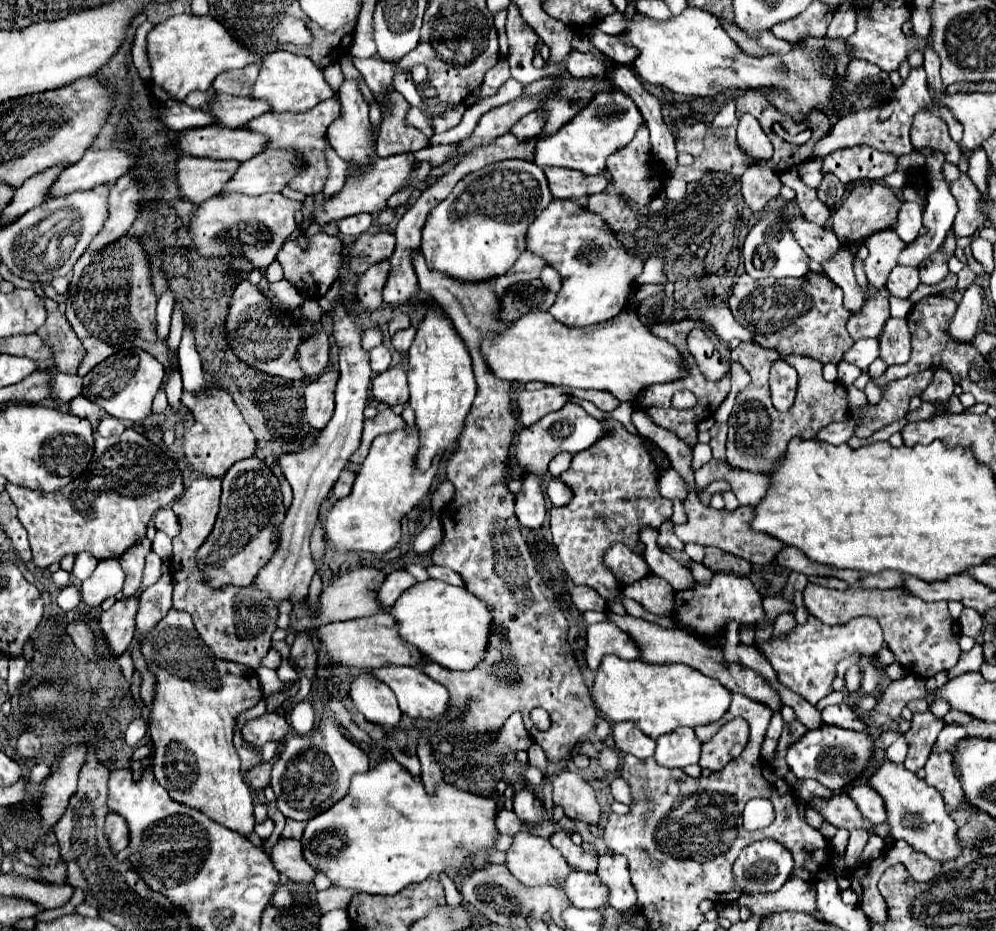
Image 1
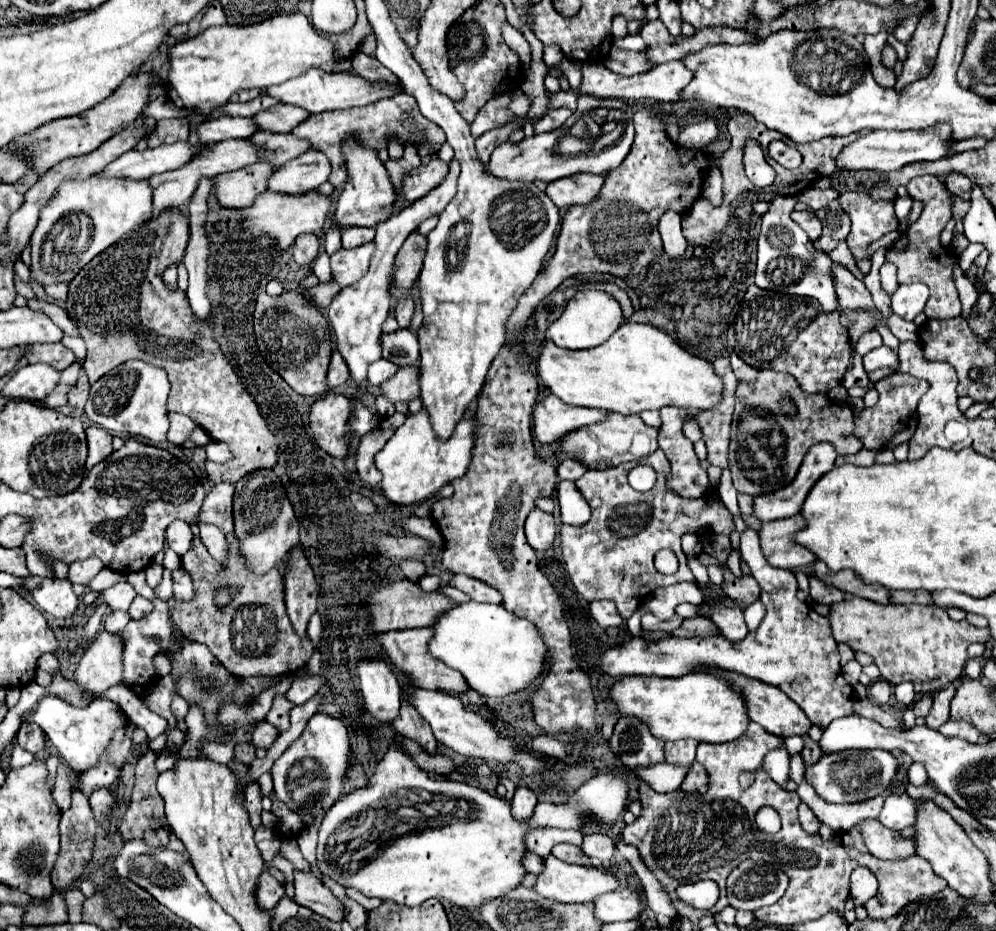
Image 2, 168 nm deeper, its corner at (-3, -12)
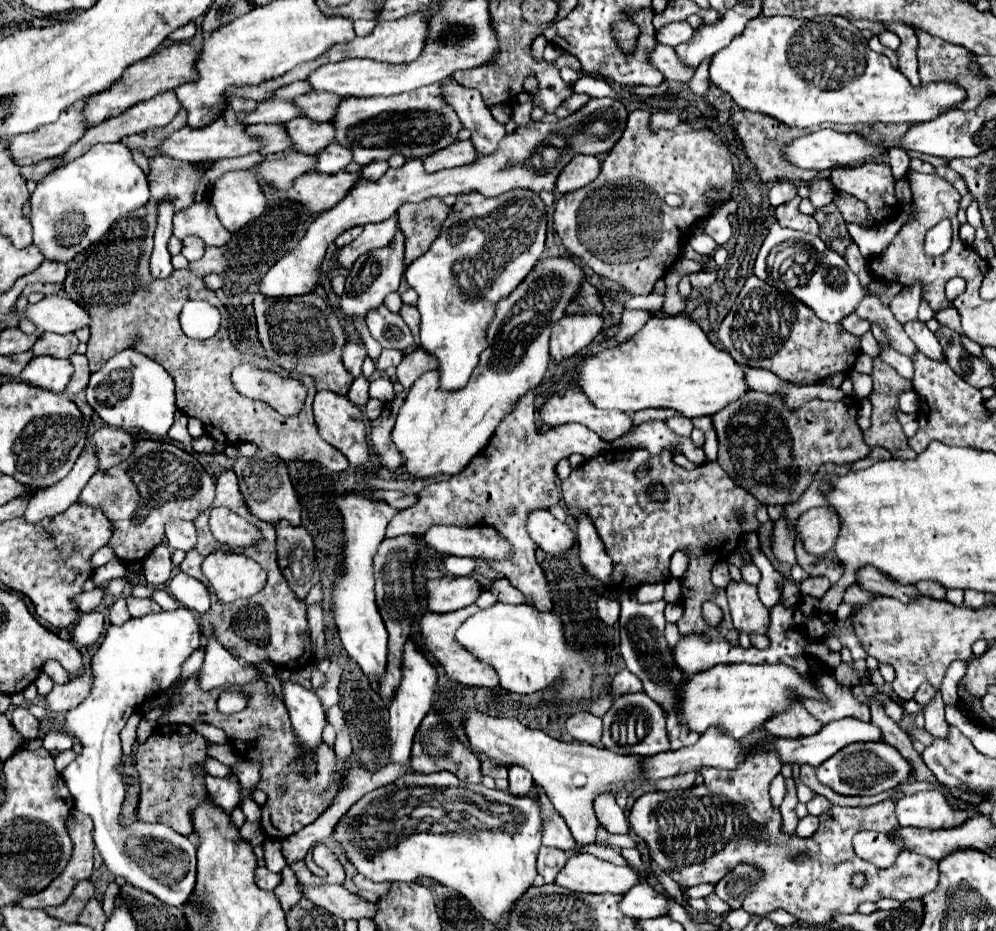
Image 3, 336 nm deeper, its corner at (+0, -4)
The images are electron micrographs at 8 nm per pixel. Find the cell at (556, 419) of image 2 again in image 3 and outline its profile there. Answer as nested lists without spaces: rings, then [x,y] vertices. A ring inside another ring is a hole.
[[[578,388],[568,390],[566,396],[550,396],[542,406],[540,416],[550,428],[568,422],[584,424],[606,442],[624,436],[632,428],[630,414],[624,414],[620,410],[600,410],[588,402],[588,396],[582,396]]]

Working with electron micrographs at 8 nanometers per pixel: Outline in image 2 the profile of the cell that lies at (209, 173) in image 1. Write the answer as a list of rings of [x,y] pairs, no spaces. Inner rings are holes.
[[[255,162],[237,172],[225,172],[223,176],[213,176],[215,198],[223,208],[245,208],[253,204],[255,196],[267,190],[267,178],[275,170],[269,164]]]

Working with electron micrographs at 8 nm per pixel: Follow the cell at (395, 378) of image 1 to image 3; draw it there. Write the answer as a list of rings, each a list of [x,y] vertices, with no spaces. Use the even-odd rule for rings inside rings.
[[[416,348],[412,354],[402,358],[402,362],[398,364],[396,376],[398,376],[398,382],[408,390],[418,380],[418,376],[422,376],[428,370],[436,370],[436,360],[432,360],[432,356],[424,352],[424,348]]]

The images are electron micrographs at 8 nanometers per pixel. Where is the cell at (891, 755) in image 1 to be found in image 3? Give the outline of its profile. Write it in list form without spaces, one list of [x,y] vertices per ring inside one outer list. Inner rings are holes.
[[[816,796],[814,800],[810,800],[808,804],[808,814],[812,814],[812,816],[820,816],[822,812],[826,812],[826,808],[830,808],[832,804],[826,800],[826,798],[822,798],[822,796]]]

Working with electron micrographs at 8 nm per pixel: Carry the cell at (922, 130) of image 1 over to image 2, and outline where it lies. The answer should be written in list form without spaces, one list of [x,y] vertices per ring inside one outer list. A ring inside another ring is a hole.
[[[949,172],[945,178],[945,186],[949,192],[957,194],[963,200],[969,200],[969,192],[971,192],[971,180],[967,176],[963,176],[961,172]]]

